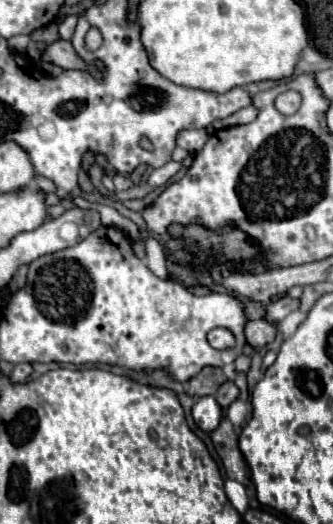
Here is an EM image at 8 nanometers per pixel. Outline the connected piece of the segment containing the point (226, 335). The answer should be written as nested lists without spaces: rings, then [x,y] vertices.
[[[226,329],[212,331],[212,347],[214,349],[226,349],[232,345],[234,345],[234,335],[230,335],[230,331],[226,331]]]

